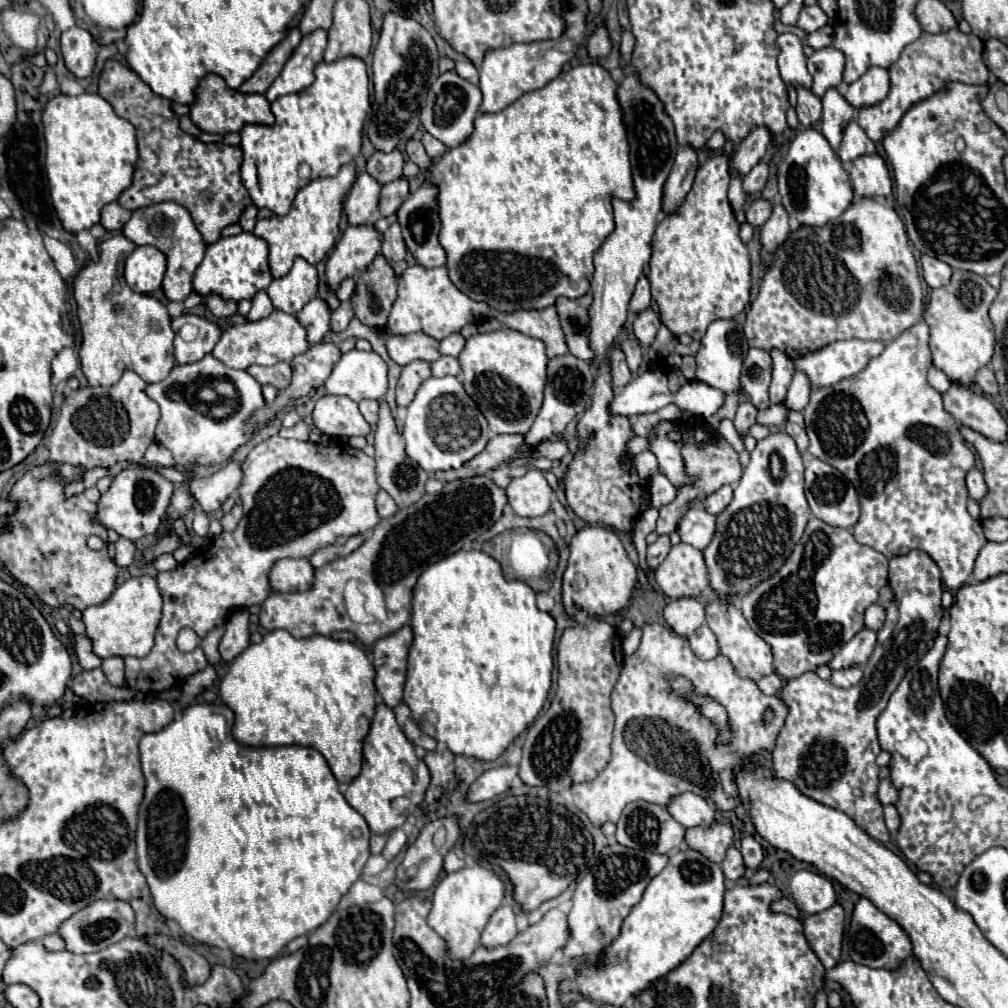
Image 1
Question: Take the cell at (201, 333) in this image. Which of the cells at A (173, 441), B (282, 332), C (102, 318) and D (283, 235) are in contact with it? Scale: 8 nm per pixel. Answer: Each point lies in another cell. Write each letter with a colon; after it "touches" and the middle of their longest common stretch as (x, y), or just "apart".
A: touches (192, 362)
B: touches (218, 340)
C: touches (173, 340)
D: apart

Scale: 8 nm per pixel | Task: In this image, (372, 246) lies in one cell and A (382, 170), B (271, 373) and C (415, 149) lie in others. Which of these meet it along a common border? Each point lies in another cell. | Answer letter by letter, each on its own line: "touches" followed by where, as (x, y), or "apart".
A: apart
B: apart
C: apart

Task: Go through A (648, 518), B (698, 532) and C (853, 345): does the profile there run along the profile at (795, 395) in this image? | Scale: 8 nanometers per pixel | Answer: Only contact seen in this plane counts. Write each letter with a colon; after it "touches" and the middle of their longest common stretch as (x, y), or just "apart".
A: apart
B: apart
C: touches (807, 375)

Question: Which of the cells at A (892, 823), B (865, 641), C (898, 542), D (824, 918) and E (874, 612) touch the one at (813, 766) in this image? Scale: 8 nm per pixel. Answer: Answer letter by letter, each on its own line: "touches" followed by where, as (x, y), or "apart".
A: touches (885, 823)
B: touches (873, 649)
C: touches (929, 556)
D: apart
E: touches (884, 620)

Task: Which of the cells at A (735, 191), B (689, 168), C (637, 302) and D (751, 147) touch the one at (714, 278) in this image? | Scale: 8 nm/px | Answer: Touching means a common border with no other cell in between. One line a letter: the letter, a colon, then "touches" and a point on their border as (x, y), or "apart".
A: touches (727, 196)
B: touches (685, 195)
C: touches (650, 289)
D: touches (728, 165)

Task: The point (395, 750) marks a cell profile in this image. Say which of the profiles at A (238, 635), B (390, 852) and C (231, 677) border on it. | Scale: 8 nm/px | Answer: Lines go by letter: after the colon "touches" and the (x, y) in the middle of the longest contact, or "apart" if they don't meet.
A: apart
B: touches (394, 830)
C: touches (363, 743)

